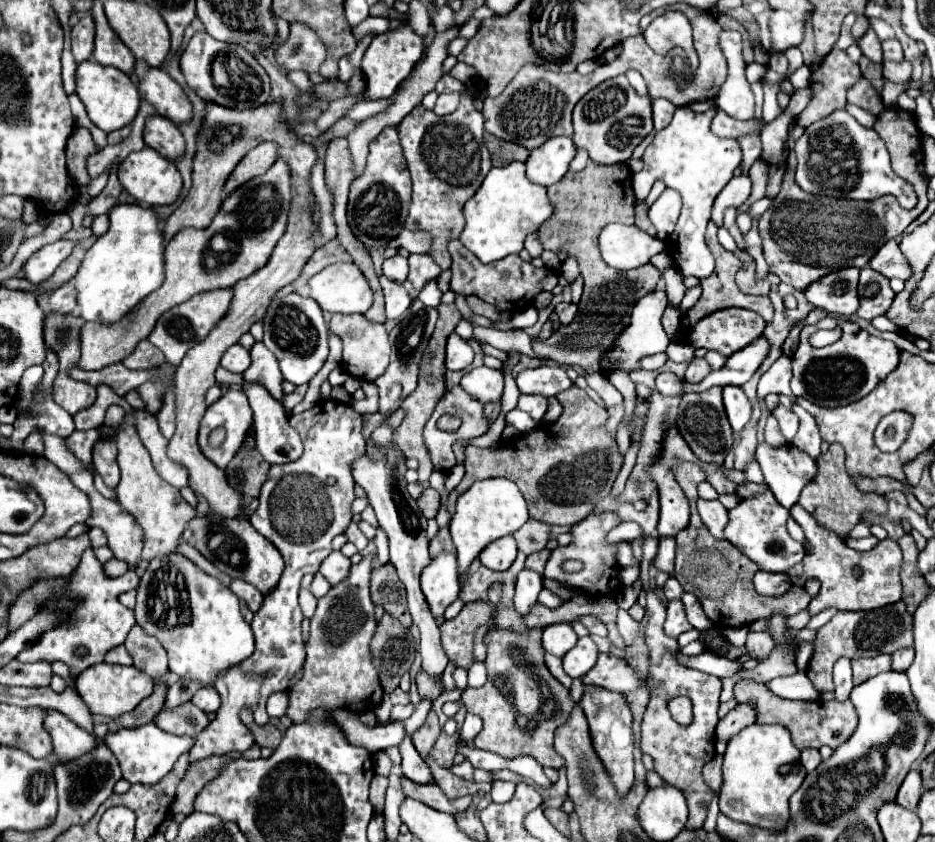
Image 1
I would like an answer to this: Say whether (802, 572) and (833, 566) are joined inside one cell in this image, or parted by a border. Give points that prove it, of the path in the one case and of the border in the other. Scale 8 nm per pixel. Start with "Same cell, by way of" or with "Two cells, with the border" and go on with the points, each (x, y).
Same cell, by way of (817, 565)

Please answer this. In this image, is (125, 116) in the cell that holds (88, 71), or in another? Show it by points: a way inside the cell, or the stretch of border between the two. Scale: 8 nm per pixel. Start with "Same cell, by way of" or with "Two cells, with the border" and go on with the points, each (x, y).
Same cell, by way of (108, 92)

